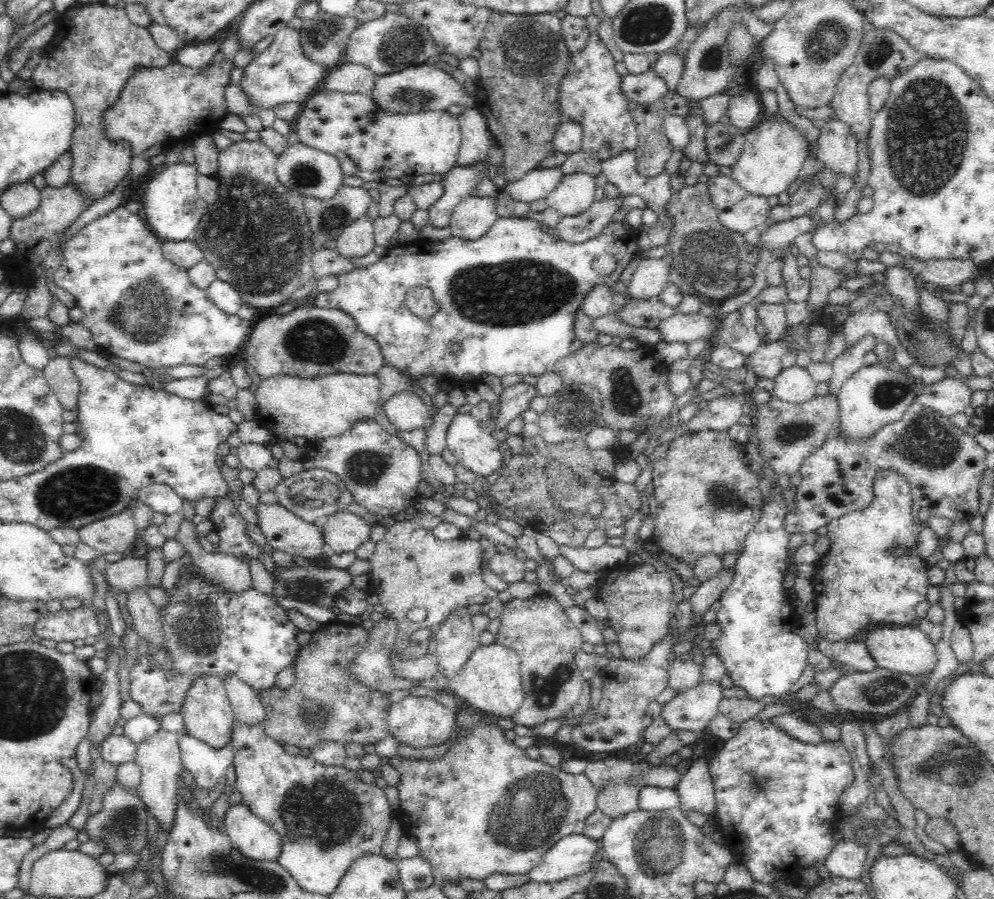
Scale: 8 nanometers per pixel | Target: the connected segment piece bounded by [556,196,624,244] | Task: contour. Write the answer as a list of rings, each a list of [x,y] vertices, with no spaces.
[[[619,196],[594,202],[585,212],[575,216],[564,216],[556,226],[556,238],[574,244],[586,242],[609,225],[614,214],[620,210],[624,197]]]

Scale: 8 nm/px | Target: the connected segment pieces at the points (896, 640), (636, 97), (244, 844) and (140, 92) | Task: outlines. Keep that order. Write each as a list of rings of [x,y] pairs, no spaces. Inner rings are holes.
[[[884,625],[864,632],[858,636],[858,640],[866,645],[870,657],[874,659],[874,663],[878,667],[887,668],[892,672],[905,672],[914,677],[917,674],[926,674],[926,672],[934,670],[936,664],[934,644],[915,625]]]
[[[652,70],[638,75],[627,74],[621,81],[622,95],[636,105],[659,104],[667,90],[664,80],[657,78]]]
[[[244,803],[230,804],[222,818],[225,834],[246,858],[276,861],[282,842],[271,826]]]
[[[172,61],[162,69],[137,69],[126,80],[118,101],[109,107],[103,115],[104,135],[111,142],[128,142],[131,147],[132,159],[140,157],[155,145],[166,146],[175,141],[193,141],[203,135],[210,135],[219,131],[219,123],[227,115],[225,90],[230,85],[230,71],[234,69],[232,61],[213,64],[208,70],[201,68],[188,68]]]

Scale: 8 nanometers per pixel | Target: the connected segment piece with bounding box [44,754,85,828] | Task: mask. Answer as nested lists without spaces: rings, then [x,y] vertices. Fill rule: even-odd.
[[[74,754],[74,756],[68,756],[68,758],[63,758],[61,761],[72,772],[72,788],[70,788],[70,792],[64,798],[62,804],[50,813],[47,820],[45,820],[44,827],[56,828],[67,823],[68,819],[76,812],[80,804],[85,776],[78,765],[77,757]]]

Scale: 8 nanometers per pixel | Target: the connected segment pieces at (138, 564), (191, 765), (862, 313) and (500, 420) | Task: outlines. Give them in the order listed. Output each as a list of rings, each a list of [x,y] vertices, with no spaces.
[[[124,558],[119,562],[107,564],[105,578],[111,587],[127,594],[145,588],[149,584],[148,560],[144,558]]]
[[[180,733],[179,747],[183,768],[192,774],[200,790],[213,790],[224,780],[226,770],[232,765],[232,746],[214,748],[195,736]]]
[[[870,304],[863,309],[850,312],[840,327],[845,336],[848,347],[854,346],[863,336],[874,335],[880,340],[898,344],[895,329],[890,324],[886,312],[876,310]]]
[[[516,382],[512,386],[504,387],[499,398],[501,402],[495,428],[505,428],[510,420],[530,409],[530,402],[538,395],[535,385]]]

